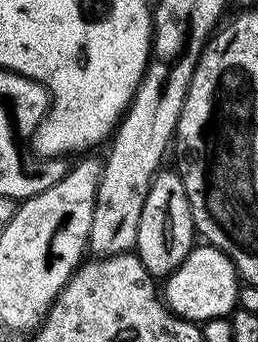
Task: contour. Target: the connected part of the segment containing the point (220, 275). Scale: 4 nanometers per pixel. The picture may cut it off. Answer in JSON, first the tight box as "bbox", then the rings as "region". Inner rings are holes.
{"bbox":[162,244,238,324],"region":[[[207,244],[193,245],[180,267],[167,275],[162,297],[172,313],[190,322],[203,324],[212,318],[226,318],[238,306],[238,275],[234,264],[218,248]]]}

